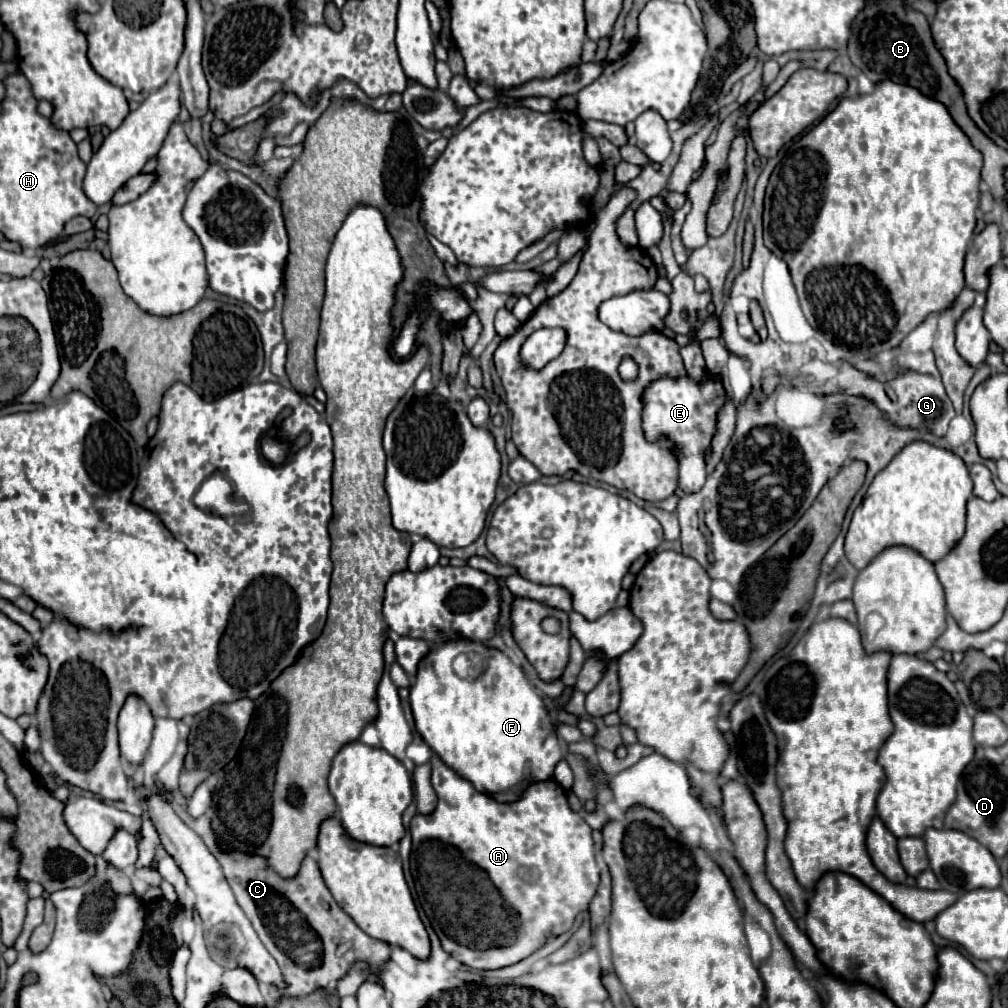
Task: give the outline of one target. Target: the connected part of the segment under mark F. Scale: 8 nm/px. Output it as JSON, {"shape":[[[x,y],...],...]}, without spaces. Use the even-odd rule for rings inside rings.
{"shape":[[[448,641],[434,645],[434,649],[418,665],[416,683],[410,687],[410,705],[416,729],[430,749],[460,777],[468,779],[476,791],[494,797],[498,803],[514,803],[530,783],[552,779],[554,767],[562,759],[562,747],[556,739],[556,731],[542,697],[534,691],[518,665],[514,665],[498,649],[484,649],[482,643]],[[464,647],[482,647],[482,651],[488,653],[486,671],[474,681],[460,679],[452,669],[454,657],[464,653]]]}

